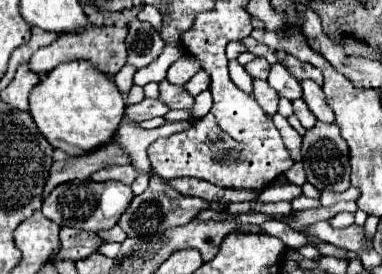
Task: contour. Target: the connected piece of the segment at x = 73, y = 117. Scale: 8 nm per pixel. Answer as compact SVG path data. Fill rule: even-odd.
M73 60L67 64L59 64L53 72L41 76L41 82L29 94L29 110L31 110L31 116L33 116L39 132L47 138L47 142L53 148L59 148L71 156L81 156L81 154L93 152L111 142L113 132L117 130L119 122L123 120L125 100L123 100L123 94L119 92L119 88L115 86L115 82L107 74L99 72L91 62Z

